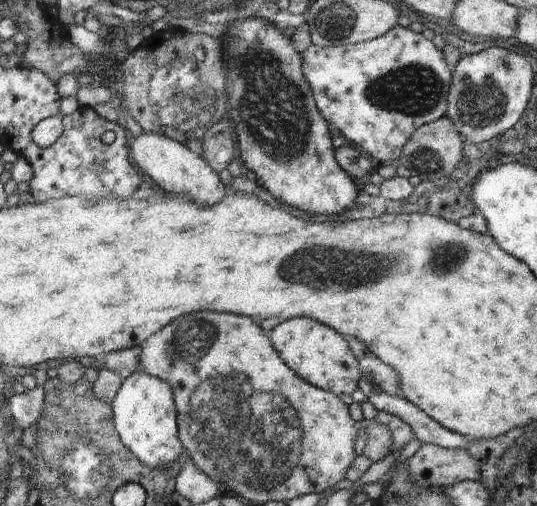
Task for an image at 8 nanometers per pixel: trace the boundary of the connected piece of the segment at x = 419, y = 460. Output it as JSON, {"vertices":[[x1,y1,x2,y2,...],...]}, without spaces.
{"vertices":[[422,444,418,451,407,461,407,470,413,480,423,486,448,487,470,480,481,479,481,467,478,460,466,450,448,449,434,444]]}

